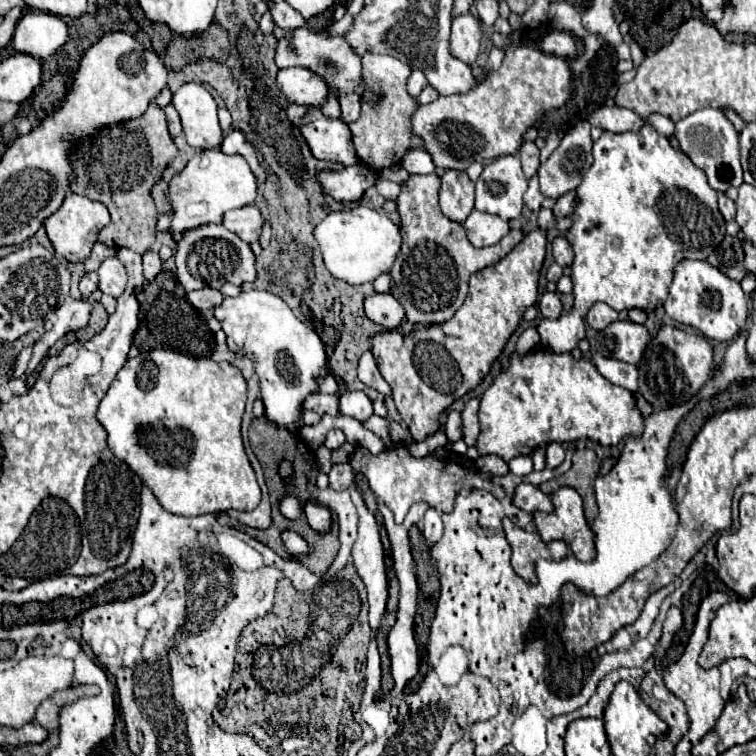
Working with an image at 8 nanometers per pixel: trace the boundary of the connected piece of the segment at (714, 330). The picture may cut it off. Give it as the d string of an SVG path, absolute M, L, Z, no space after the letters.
M683 259L675 265L673 283L663 307L673 321L699 329L705 337L715 341L733 339L747 327L747 297L741 291L741 285L707 261Z

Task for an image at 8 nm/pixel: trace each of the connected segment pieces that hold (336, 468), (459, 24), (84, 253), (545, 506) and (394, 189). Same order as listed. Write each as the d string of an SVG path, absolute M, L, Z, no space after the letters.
M337 463L329 471L329 487L335 491L349 489L353 485L353 479L355 479L355 475L353 475L353 469L349 463Z
M459 15L451 27L451 55L467 65L473 65L479 55L481 27L475 15Z
M69 193L63 201L63 205L45 219L45 229L47 229L47 237L55 249L55 253L59 257L65 257L71 263L77 261L85 261L91 253L93 243L97 241L99 231L109 223L109 211L103 203L91 201L85 195L77 195L77 193Z
M521 483L515 491L515 497L513 497L513 503L517 507L521 507L523 511L527 513L535 513L535 511L545 511L545 513L551 513L553 511L553 503L551 503L551 497L545 495L539 487L531 485L531 483Z
M385 179L377 181L375 187L377 187L377 191L379 191L385 199L397 199L397 195L399 195L399 191L401 191L401 185L399 185L399 183L385 181Z

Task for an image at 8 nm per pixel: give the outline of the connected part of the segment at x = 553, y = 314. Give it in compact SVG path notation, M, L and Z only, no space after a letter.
M545 293L541 297L541 301L539 301L539 311L547 319L557 319L561 315L561 311L563 311L563 305L561 305L557 293Z

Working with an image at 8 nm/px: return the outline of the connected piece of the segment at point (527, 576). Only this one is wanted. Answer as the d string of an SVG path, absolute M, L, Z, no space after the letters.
M503 519L507 541L513 549L511 565L519 577L523 577L527 583L537 583L535 577L535 561L537 559L551 559L551 553L547 545L541 541L539 533L529 533L519 527L515 527L509 519Z

